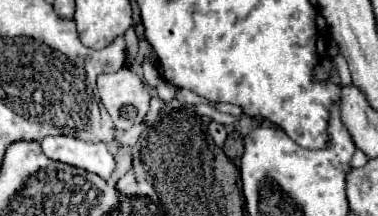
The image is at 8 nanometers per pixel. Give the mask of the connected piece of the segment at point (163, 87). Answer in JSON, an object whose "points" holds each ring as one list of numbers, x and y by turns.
{"points":[[162,80,157,86,157,93,161,100,164,102,170,102,175,98,177,88]]}

